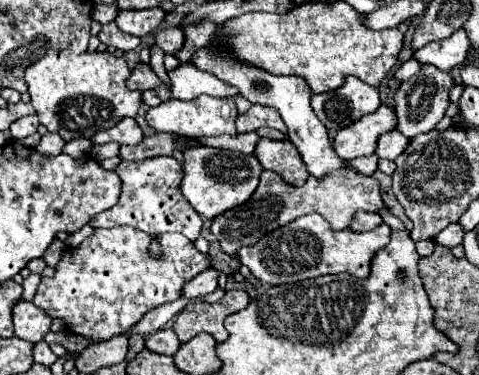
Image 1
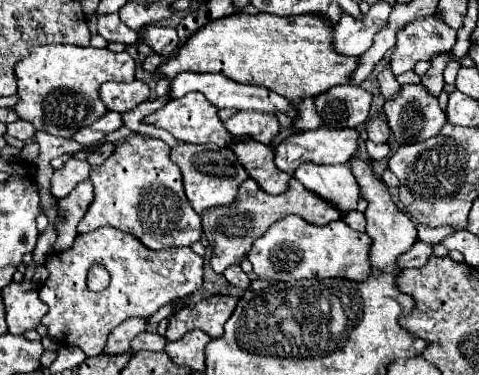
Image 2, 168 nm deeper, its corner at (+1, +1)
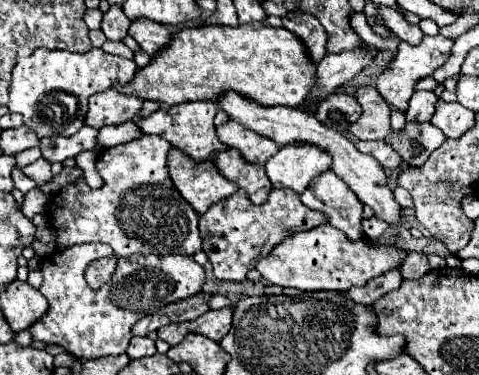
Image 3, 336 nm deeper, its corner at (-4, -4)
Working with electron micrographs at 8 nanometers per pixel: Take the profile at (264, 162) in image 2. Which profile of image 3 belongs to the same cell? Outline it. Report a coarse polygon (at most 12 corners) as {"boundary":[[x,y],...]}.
{"boundary":[[235,151],[213,155],[225,179],[261,205],[273,187],[263,165],[243,163]]}

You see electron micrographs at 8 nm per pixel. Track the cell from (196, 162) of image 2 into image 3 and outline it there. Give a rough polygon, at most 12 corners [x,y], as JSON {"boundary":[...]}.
{"boundary":[[175,149],[167,169],[175,189],[199,215],[237,191],[211,161]]}

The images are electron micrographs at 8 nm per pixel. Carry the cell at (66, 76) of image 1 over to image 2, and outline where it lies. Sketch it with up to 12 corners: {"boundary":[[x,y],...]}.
{"boundary":[[36,46],[18,62],[20,118],[72,138],[102,118],[128,52]]}

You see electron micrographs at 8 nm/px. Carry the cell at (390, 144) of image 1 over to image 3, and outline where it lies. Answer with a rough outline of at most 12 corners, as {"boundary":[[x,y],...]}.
{"boundary":[[371,85],[355,99],[363,113],[351,127],[357,139],[385,139],[391,109]]}

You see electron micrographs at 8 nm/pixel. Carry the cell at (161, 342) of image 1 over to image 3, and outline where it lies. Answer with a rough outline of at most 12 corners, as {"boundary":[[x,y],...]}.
{"boundary":[[133,337],[127,349],[129,359],[155,355],[151,337]]}

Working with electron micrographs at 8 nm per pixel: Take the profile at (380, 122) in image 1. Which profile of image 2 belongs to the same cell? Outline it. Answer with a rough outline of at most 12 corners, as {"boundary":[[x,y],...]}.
{"boundary":[[316,128],[284,138],[276,166],[292,174],[302,162],[348,162],[358,128]]}

